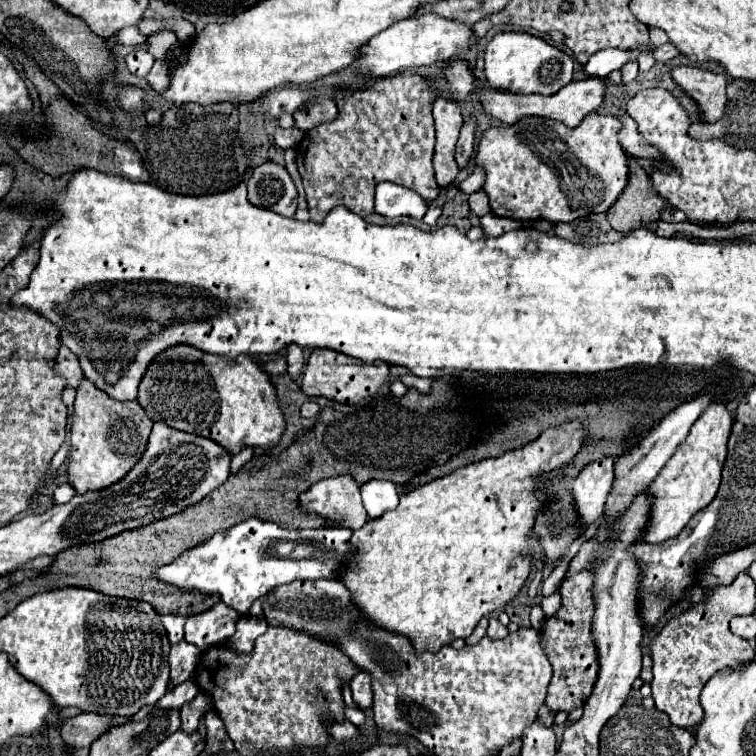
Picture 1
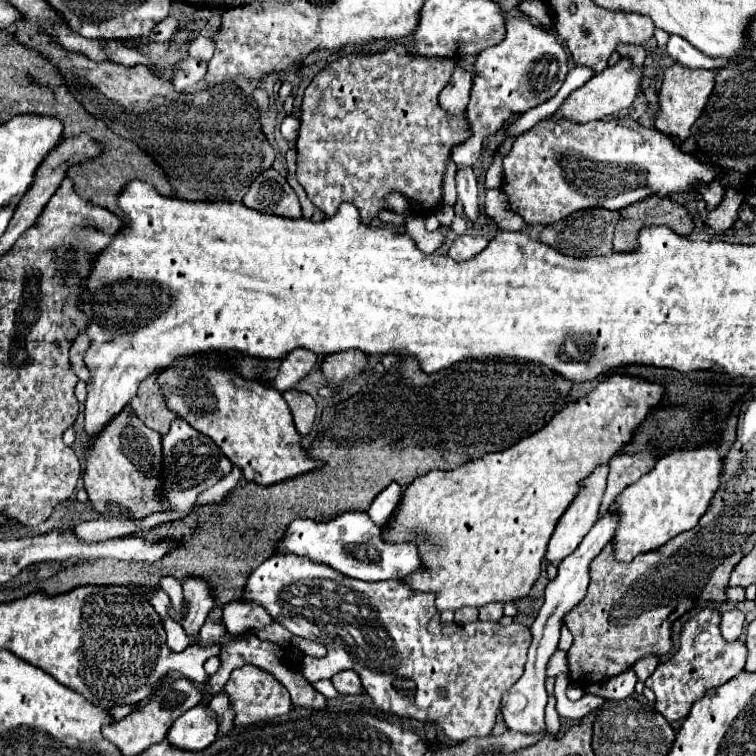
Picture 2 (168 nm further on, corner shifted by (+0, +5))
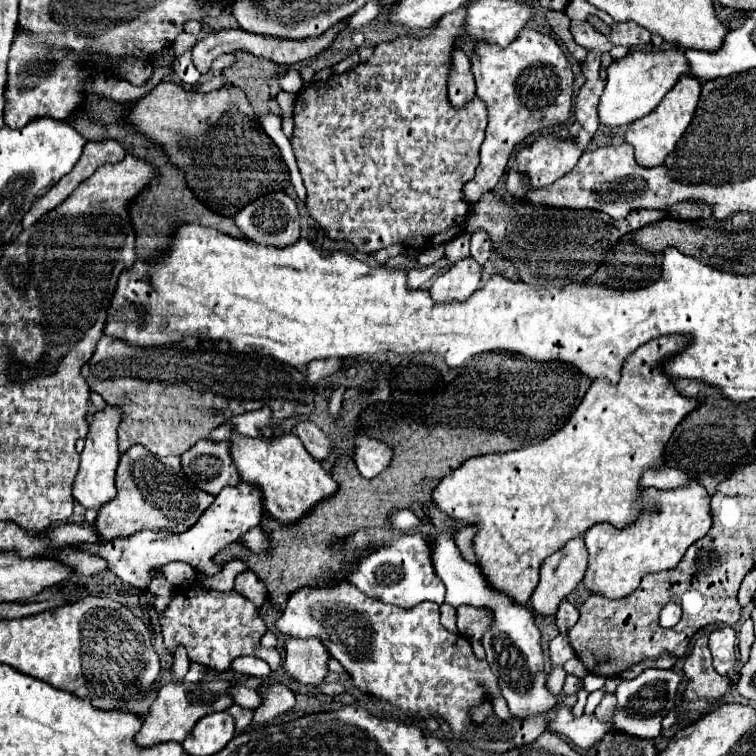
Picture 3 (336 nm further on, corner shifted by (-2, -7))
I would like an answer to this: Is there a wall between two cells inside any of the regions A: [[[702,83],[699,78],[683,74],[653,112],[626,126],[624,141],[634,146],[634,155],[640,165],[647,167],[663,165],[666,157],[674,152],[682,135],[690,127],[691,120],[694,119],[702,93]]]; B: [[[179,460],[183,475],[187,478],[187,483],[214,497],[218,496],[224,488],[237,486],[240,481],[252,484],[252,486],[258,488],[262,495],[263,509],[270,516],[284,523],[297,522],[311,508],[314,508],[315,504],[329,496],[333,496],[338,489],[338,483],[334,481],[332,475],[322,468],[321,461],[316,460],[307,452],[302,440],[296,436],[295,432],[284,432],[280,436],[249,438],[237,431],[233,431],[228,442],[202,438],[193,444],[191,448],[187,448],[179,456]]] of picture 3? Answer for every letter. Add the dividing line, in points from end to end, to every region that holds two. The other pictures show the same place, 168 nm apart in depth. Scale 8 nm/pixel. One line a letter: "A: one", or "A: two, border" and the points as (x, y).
A: one
B: two, border (228, 441), (230, 459), (240, 480)

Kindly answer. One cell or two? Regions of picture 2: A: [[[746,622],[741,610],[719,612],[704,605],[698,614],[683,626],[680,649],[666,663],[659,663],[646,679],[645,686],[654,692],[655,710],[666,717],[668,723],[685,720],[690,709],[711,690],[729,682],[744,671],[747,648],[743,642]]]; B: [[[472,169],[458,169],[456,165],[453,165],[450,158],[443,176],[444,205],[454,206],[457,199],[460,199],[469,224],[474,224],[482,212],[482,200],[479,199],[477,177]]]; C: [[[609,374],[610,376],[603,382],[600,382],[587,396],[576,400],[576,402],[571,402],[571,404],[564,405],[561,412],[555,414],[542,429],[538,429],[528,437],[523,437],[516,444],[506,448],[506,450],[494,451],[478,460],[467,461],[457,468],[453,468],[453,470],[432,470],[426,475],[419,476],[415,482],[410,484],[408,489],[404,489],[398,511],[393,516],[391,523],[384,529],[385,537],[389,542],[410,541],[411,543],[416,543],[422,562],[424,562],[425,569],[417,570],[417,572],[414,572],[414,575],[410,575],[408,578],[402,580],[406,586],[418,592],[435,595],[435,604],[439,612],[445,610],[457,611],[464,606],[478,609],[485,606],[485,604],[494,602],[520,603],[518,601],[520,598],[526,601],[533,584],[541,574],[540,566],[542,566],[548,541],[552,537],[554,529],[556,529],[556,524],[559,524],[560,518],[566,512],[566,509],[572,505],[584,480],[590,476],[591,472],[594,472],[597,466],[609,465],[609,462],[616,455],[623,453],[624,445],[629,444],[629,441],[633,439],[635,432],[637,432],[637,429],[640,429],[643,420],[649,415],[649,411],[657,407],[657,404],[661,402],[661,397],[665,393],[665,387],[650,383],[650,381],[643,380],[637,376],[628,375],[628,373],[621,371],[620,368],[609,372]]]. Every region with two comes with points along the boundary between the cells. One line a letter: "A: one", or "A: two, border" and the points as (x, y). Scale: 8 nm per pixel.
A: two, border (721, 614), (718, 626), (722, 636), (728, 642), (739, 638), (742, 639)
B: two, border (458, 169), (454, 176), (458, 198)
C: one

